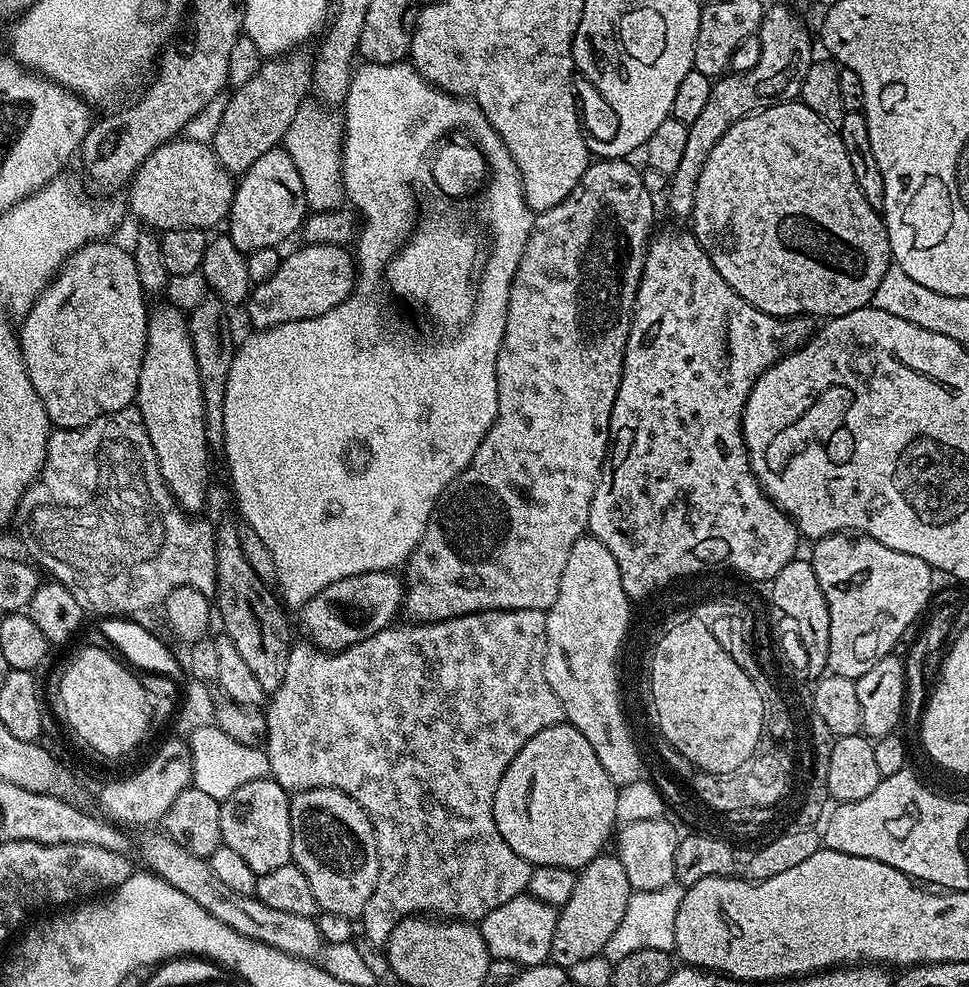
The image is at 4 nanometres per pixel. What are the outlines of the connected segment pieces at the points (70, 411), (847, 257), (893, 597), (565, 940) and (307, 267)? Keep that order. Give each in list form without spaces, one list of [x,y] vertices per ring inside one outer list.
[[[108,238],[93,240],[83,244],[73,256],[69,256],[60,267],[56,277],[49,284],[48,288],[34,302],[32,309],[22,318],[24,325],[18,328],[18,343],[20,353],[26,366],[26,374],[30,374],[30,382],[42,398],[42,406],[46,406],[48,421],[56,428],[81,428],[106,414],[114,414],[118,410],[129,407],[136,399],[138,390],[138,378],[142,374],[142,358],[146,350],[146,338],[148,337],[148,317],[150,315],[149,305],[144,305],[146,293],[142,288],[142,283],[138,280],[138,272],[135,270],[135,262],[131,251],[120,244],[111,244],[113,241]]]
[[[781,102],[771,104],[769,108],[761,108],[749,116],[742,117],[738,122],[718,138],[714,150],[706,158],[702,170],[698,174],[698,186],[694,190],[694,206],[690,217],[690,231],[696,241],[706,250],[710,262],[714,262],[714,270],[726,278],[726,282],[743,300],[750,302],[758,310],[771,316],[791,318],[793,316],[824,316],[831,318],[850,314],[859,308],[869,307],[872,303],[874,290],[878,290],[878,282],[882,282],[882,274],[893,263],[890,250],[890,238],[884,225],[883,215],[866,202],[862,190],[856,188],[854,169],[850,166],[850,158],[846,158],[846,146],[842,146],[839,131],[827,120],[823,120],[810,106],[803,102]]]
[[[847,531],[823,536],[811,547],[814,575],[830,610],[827,671],[856,681],[874,662],[893,655],[892,647],[919,618],[932,596],[934,569],[915,553],[890,550],[890,546],[882,546],[874,538]]]
[[[601,854],[593,858],[588,865],[579,869],[574,894],[570,902],[559,909],[554,926],[551,963],[567,970],[585,958],[594,958],[603,953],[606,942],[618,930],[622,914],[626,914],[626,902],[630,902],[633,889],[626,868],[616,854]]]
[[[304,244],[297,252],[283,257],[278,270],[261,284],[253,287],[247,301],[248,320],[253,329],[277,328],[286,322],[298,322],[306,318],[318,318],[326,314],[326,310],[334,310],[342,302],[348,300],[349,294],[356,288],[356,261],[347,247],[338,244]]]

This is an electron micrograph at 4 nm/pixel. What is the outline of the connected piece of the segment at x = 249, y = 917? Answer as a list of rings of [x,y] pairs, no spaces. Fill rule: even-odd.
[[[148,830],[143,835],[145,836],[140,840],[140,856],[145,862],[143,865],[150,872],[170,882],[174,890],[182,890],[186,898],[194,898],[198,906],[214,914],[214,918],[230,926],[230,930],[238,930],[238,934],[246,938],[257,940],[266,946],[274,946],[274,950],[282,950],[303,960],[315,961],[323,953],[326,945],[318,934],[318,926],[313,917],[289,914],[287,910],[273,910],[255,894],[247,896],[238,894],[238,890],[230,890],[230,886],[226,886],[218,878],[218,874],[214,874],[205,857],[186,850],[186,846],[174,842],[163,831]]]

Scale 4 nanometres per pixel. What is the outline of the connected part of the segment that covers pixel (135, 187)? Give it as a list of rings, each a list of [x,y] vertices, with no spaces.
[[[177,138],[158,146],[142,162],[127,192],[126,204],[131,215],[133,212],[138,219],[145,220],[145,225],[161,233],[183,228],[212,230],[219,220],[221,223],[227,217],[236,184],[233,173],[224,169],[207,143]]]

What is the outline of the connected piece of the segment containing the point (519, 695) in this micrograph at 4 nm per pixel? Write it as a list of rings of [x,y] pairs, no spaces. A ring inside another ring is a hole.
[[[538,610],[472,612],[469,616],[449,620],[400,623],[393,623],[378,634],[340,652],[325,652],[311,642],[292,646],[289,650],[286,678],[283,679],[282,686],[278,687],[274,698],[266,704],[266,751],[271,779],[279,782],[292,794],[311,788],[337,788],[364,808],[374,826],[376,845],[380,851],[378,886],[374,886],[374,894],[370,894],[370,902],[366,902],[362,923],[365,938],[380,949],[387,945],[394,926],[398,926],[398,922],[402,922],[407,916],[439,914],[444,918],[479,922],[486,914],[490,914],[490,910],[510,902],[510,898],[521,895],[527,889],[533,865],[514,854],[502,834],[498,834],[492,813],[494,794],[498,790],[498,782],[502,782],[502,774],[506,774],[518,750],[522,750],[522,746],[526,746],[526,742],[534,738],[534,734],[564,720],[562,706],[554,690],[550,690],[550,682],[546,682],[544,673],[544,651],[548,641],[545,613]]]

